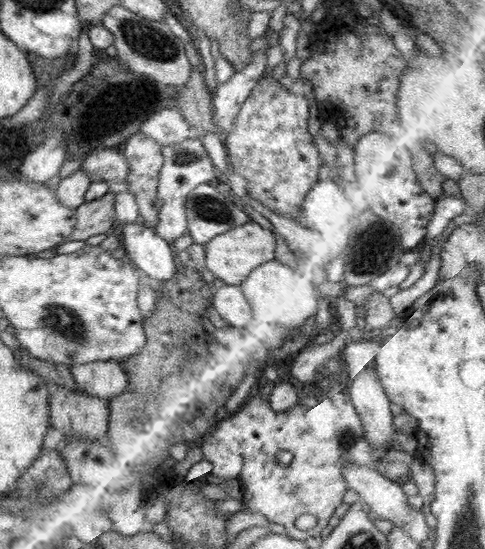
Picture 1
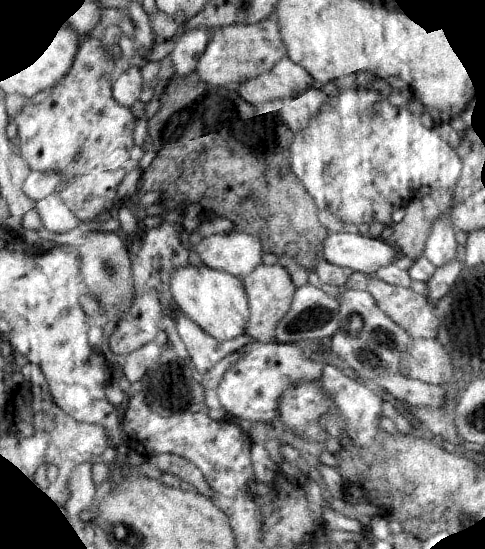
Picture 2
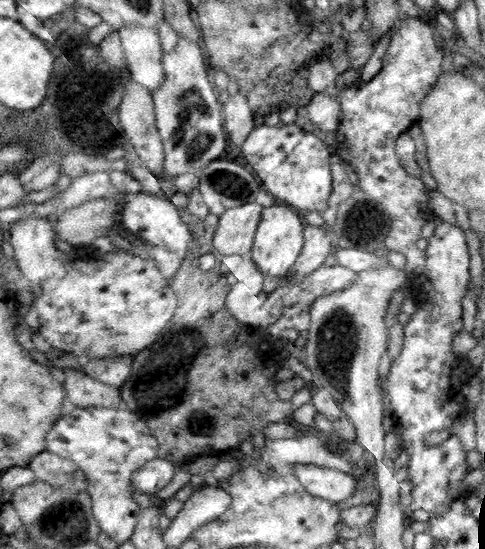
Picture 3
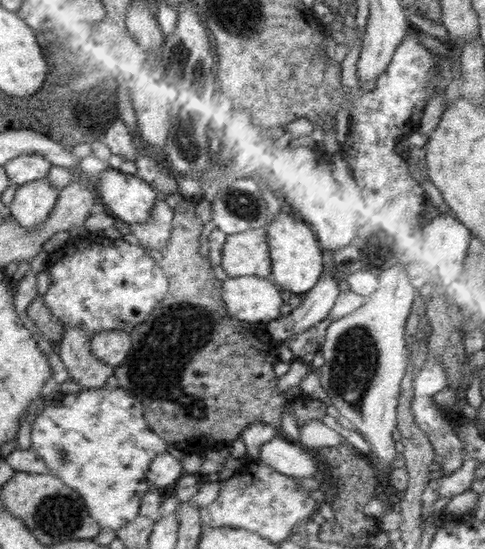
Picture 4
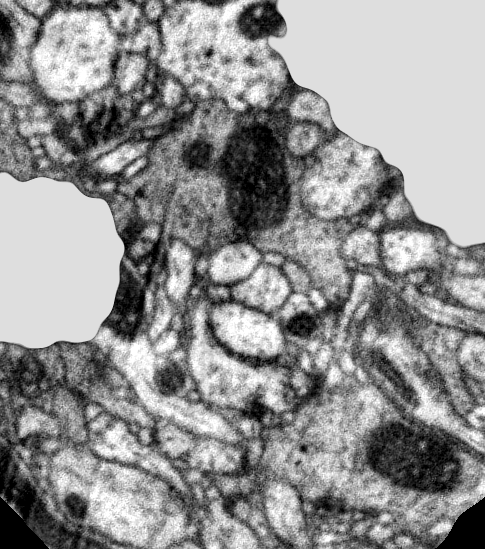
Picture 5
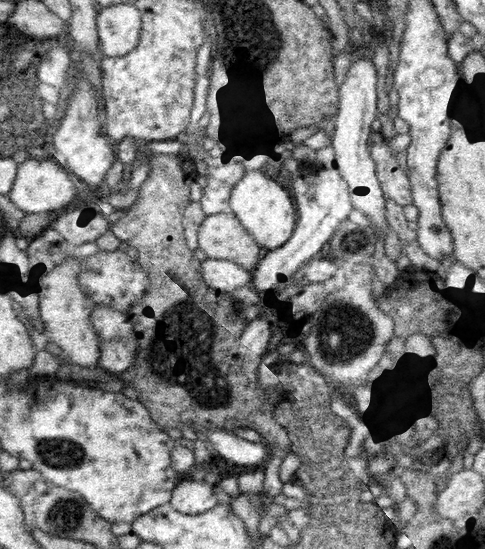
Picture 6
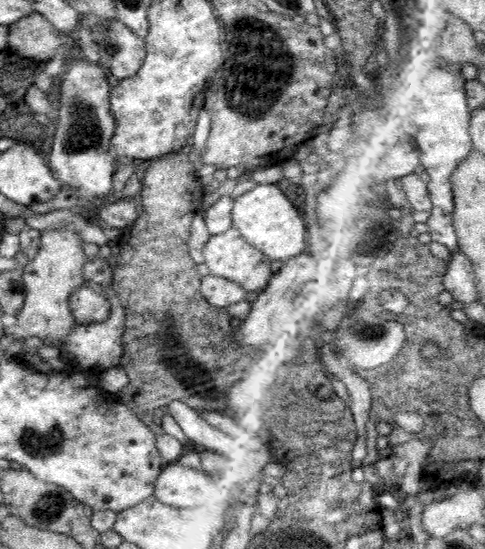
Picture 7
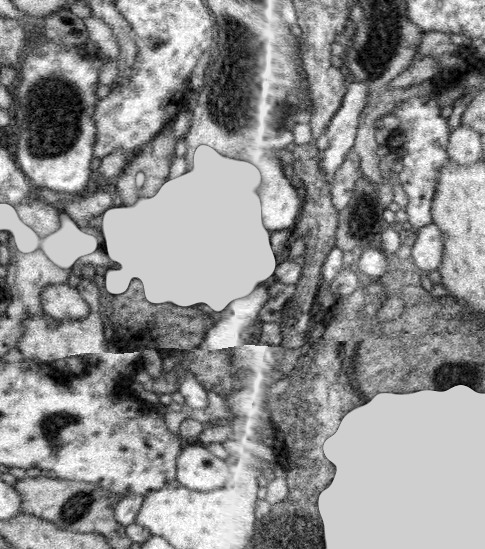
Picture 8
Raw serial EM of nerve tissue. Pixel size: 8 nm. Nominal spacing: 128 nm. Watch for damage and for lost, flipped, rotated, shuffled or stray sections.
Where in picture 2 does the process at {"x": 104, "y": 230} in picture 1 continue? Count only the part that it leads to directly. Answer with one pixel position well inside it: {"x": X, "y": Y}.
{"x": 409, "y": 235}

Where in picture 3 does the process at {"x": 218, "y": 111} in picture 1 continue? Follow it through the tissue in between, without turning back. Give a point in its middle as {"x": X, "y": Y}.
{"x": 239, "y": 122}

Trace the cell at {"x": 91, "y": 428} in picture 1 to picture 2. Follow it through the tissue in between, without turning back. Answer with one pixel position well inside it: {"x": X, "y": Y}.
{"x": 286, "y": 77}

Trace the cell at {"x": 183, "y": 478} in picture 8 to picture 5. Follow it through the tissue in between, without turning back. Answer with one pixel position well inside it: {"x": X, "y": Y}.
{"x": 130, "y": 73}

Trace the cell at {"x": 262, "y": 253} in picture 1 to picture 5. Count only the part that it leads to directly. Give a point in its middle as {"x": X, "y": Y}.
{"x": 266, "y": 288}

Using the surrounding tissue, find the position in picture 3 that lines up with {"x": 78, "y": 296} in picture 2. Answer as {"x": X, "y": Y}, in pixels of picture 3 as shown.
{"x": 386, "y": 347}

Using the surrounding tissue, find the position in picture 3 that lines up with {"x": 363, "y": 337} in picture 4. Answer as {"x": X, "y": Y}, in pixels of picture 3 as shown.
{"x": 345, "y": 308}

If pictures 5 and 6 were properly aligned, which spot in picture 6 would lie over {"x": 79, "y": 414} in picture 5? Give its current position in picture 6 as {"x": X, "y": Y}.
{"x": 446, "y": 277}

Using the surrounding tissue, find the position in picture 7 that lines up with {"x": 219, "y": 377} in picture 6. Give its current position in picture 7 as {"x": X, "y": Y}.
{"x": 205, "y": 373}

